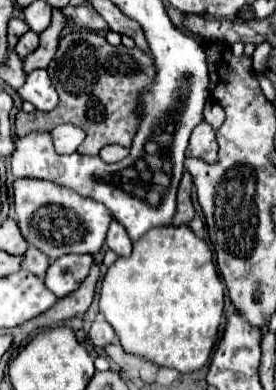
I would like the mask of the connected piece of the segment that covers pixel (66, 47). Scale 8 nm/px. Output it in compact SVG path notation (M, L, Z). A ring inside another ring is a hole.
M70 32L60 40L56 58L48 66L48 74L60 96L58 108L52 112L18 112L16 114L16 136L44 130L50 132L54 126L72 122L86 130L86 140L80 144L80 154L98 154L106 144L120 144L130 148L136 136L140 116L140 90L152 84L152 58L140 48L112 46L104 36L92 32Z

